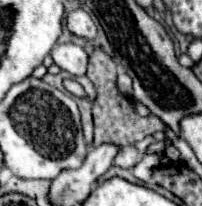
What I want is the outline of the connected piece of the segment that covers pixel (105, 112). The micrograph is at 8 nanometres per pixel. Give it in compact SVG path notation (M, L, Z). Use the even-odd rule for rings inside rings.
M94 47L90 61L88 61L88 79L94 83L96 87L96 103L94 103L94 141L92 145L98 147L102 143L114 143L118 147L122 145L132 145L140 139L144 139L146 135L152 135L156 131L164 131L166 125L162 119L158 119L156 115L148 115L142 117L136 113L134 109L134 101L130 101L126 95L122 95L116 87L116 61L102 51L100 47Z

